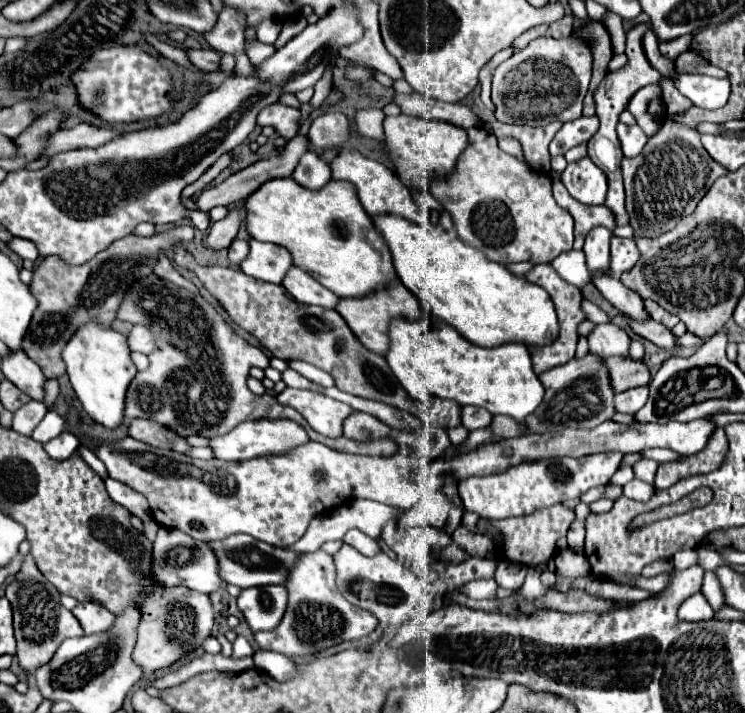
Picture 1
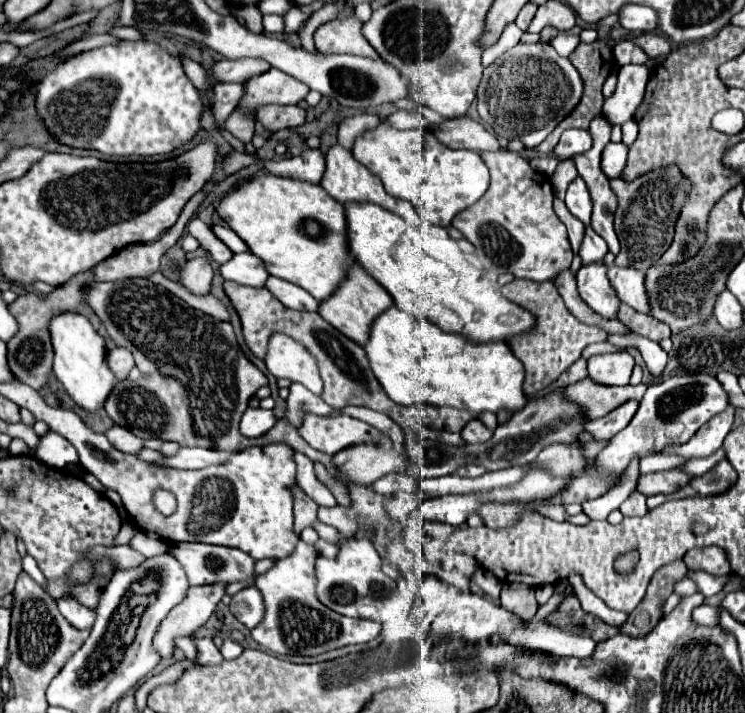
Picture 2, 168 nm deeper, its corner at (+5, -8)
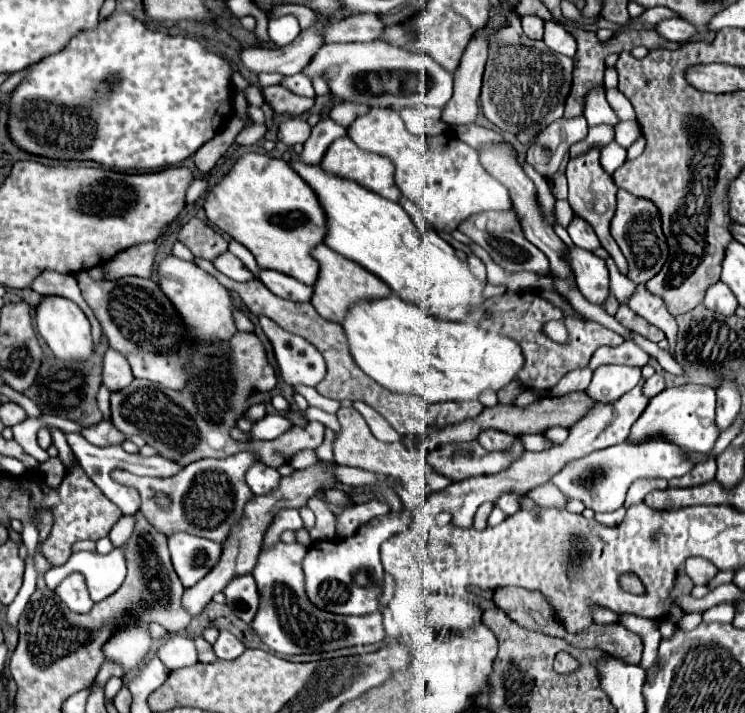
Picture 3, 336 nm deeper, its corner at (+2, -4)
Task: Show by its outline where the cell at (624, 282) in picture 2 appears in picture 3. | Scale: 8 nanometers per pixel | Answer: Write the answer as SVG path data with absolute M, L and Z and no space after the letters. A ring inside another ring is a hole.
M640 283L640 285L636 285L636 291L630 295L628 307L634 313L638 313L640 317L644 317L648 323L660 327L666 333L666 339L670 341L670 347L674 351L674 341L676 341L676 329L678 327L676 327L674 317L668 313L666 303L658 295L650 293L646 289L646 285Z

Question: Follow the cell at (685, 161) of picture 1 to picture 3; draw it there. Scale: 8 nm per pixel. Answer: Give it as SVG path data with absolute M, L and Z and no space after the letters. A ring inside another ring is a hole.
M624 189L618 191L618 209L612 219L612 237L628 259L628 277L634 283L646 283L652 279L652 275L656 275L668 259L668 243L662 231L660 209L650 199L630 195Z

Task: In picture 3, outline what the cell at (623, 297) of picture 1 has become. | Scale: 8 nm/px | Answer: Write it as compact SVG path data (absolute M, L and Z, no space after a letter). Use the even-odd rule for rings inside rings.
M570 247L568 261L572 261L572 269L580 293L590 303L604 305L606 299L610 297L610 277L608 277L606 261L578 247Z

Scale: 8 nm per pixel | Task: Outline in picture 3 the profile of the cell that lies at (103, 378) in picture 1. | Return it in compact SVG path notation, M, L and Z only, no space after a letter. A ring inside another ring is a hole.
M44 297L36 307L36 329L60 361L86 361L94 351L90 321L84 311L70 299Z

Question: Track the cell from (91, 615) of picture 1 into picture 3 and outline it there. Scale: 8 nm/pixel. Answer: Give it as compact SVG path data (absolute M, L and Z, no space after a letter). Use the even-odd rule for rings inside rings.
M72 573L70 577L66 577L60 587L56 587L56 595L70 607L70 611L74 613L88 613L94 605L94 601L88 595L86 583L82 575Z

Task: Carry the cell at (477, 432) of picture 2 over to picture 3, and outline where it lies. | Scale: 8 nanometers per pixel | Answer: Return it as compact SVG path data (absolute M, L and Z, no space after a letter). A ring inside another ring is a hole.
M486 429L478 435L478 443L488 451L500 451L508 447L508 443L512 443L512 435L504 431L496 431L496 429Z

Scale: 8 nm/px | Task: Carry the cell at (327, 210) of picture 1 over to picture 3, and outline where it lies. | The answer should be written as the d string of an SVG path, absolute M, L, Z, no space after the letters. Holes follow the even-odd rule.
M256 153L242 155L236 161L236 165L230 169L230 173L216 187L212 187L212 191L206 197L204 211L214 227L226 231L232 239L240 241L244 247L252 251L260 269L280 271L284 275L296 277L306 285L314 285L318 281L320 269L318 269L318 261L312 259L312 249L324 243L328 231L326 213L312 187L286 161L272 159L266 155L256 155Z

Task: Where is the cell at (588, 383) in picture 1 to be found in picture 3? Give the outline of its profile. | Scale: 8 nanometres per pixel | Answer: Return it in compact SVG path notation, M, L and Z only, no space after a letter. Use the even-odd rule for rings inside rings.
M514 435L514 443L504 451L486 453L478 441L470 443L444 443L430 453L424 453L426 461L450 481L460 481L468 475L496 473L510 467L524 453L524 443L520 435Z

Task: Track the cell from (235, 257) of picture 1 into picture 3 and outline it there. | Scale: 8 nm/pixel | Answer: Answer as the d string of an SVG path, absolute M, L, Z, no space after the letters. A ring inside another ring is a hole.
M192 217L178 233L178 239L190 247L194 257L204 257L214 261L224 251L228 251L228 241L202 219Z

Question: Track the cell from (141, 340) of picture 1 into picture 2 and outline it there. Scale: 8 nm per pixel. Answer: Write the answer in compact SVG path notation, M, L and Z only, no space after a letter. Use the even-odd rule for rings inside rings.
M123 347L111 349L107 353L107 363L109 363L109 369L117 375L117 381L125 381L129 371L131 371L131 367L135 365L133 355L127 349L123 349Z

